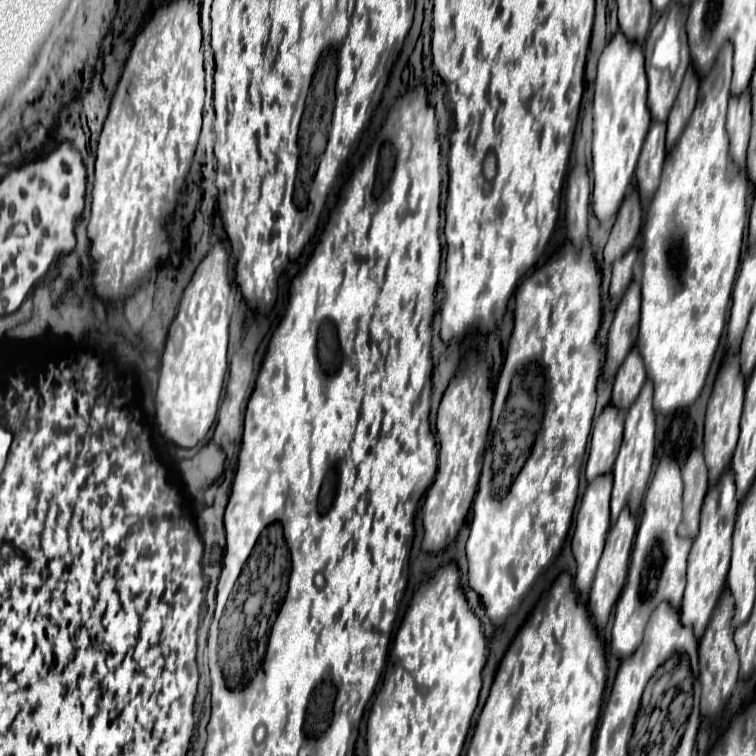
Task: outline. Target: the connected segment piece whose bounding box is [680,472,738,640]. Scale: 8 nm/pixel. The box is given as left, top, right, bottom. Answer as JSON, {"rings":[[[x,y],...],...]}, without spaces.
{"rings":[[[726,472],[716,486],[712,486],[704,498],[702,518],[700,518],[700,532],[694,538],[694,546],[688,556],[688,584],[682,602],[682,624],[694,630],[694,636],[700,640],[712,612],[722,596],[726,586],[726,574],[730,568],[730,550],[732,550],[732,532],[738,514],[738,500],[736,500],[736,486],[732,472]]]}

